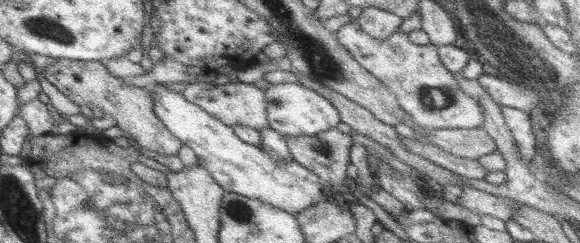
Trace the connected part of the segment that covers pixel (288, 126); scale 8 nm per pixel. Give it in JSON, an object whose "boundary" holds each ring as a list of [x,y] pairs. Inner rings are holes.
{"boundary":[[[293,82],[267,84],[263,90],[263,97],[268,128],[284,137],[311,136],[327,132],[331,128],[336,128],[340,122],[335,108],[323,96]]]}

